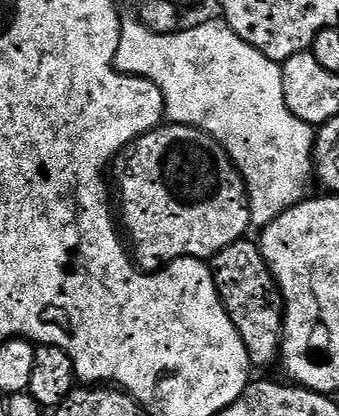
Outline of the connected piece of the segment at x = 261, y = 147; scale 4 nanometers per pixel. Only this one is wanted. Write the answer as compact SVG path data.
M216 19L188 27L185 31L184 28L177 29L172 35L150 33L139 21L125 22L120 28L114 66L122 75L150 80L162 93L165 116L175 126L193 127L205 136L210 135L224 147L223 154L228 155L246 176L256 177L263 173L264 165L271 165L271 175L278 176L278 189L269 189L262 181L248 193L253 224L265 227L300 201L302 185L308 177L311 178L314 169L316 131L311 124L294 117L285 105L281 66L268 60L258 49L246 45L234 29Z

